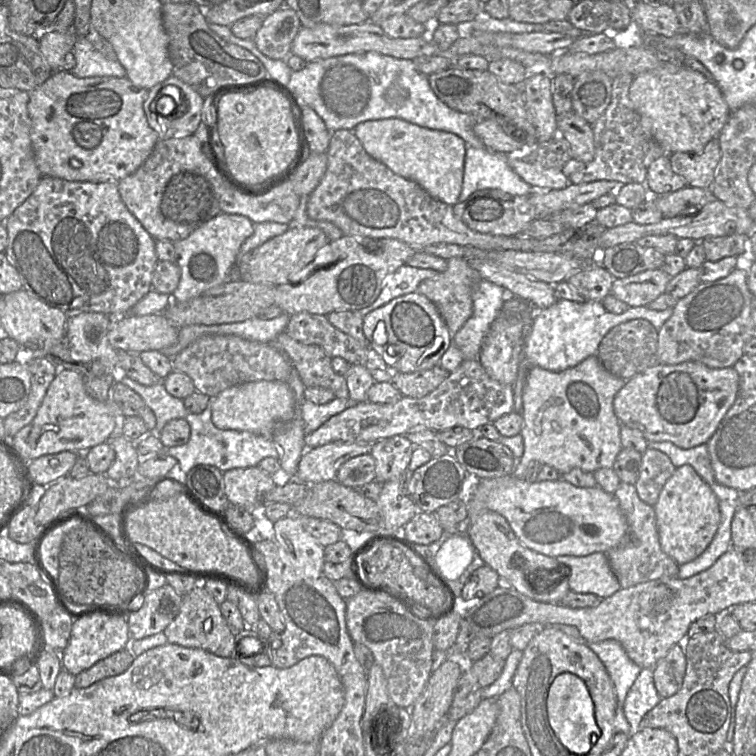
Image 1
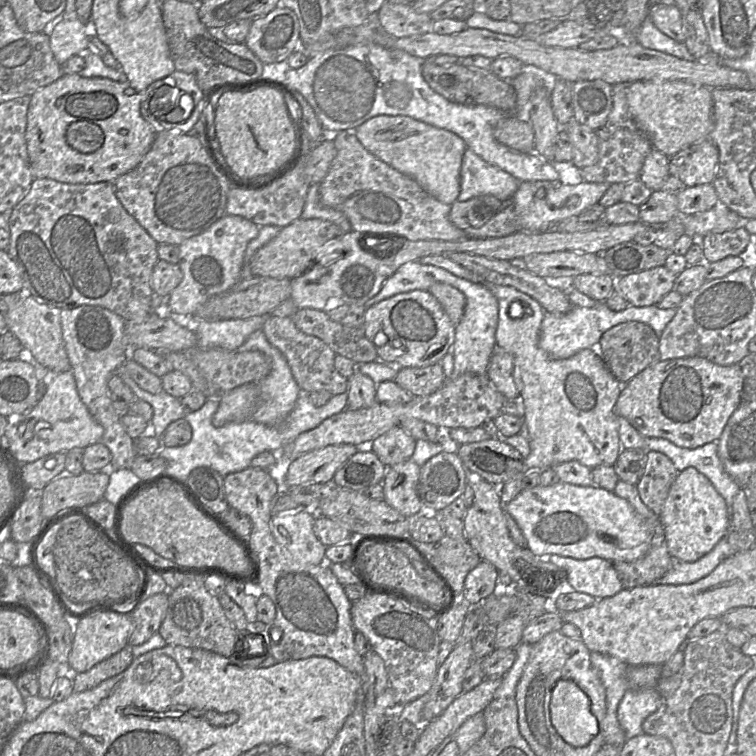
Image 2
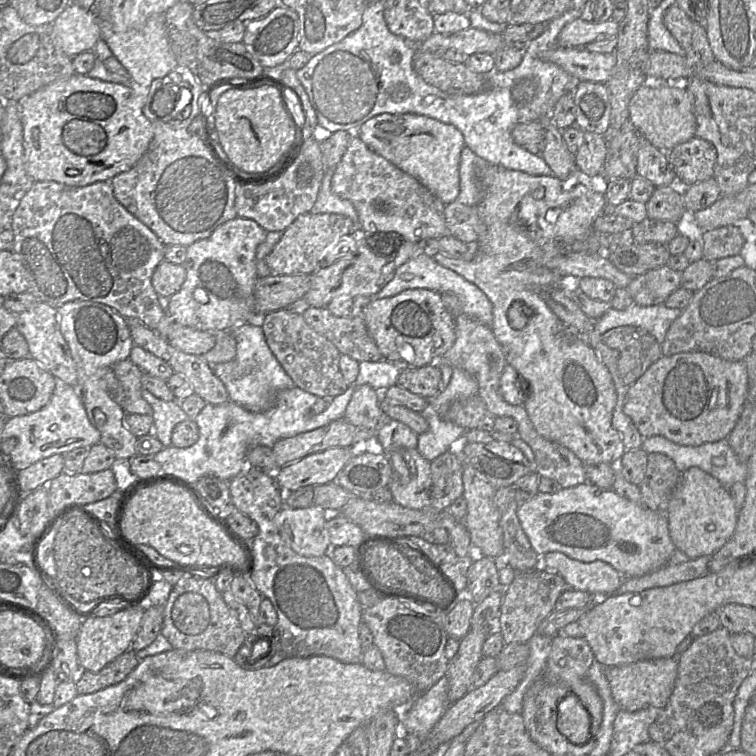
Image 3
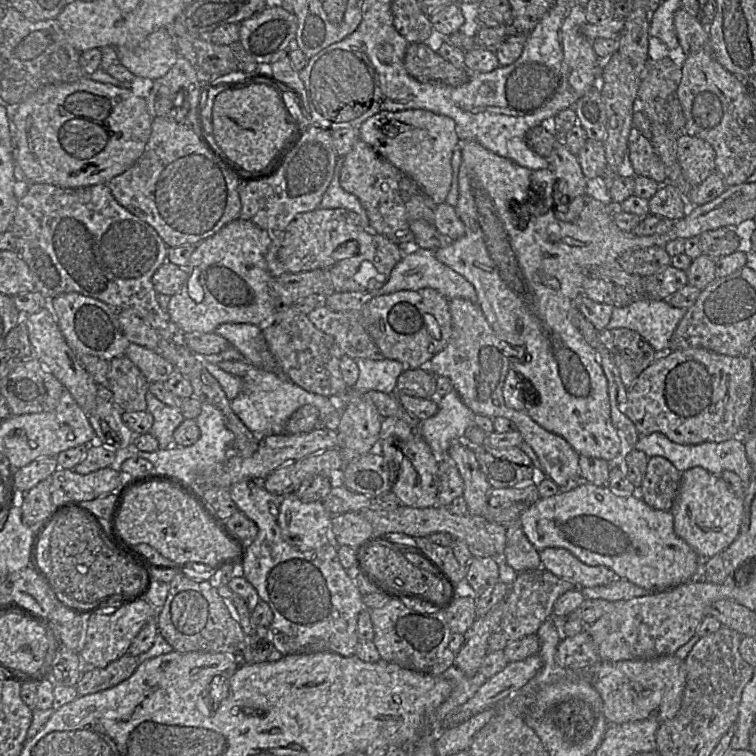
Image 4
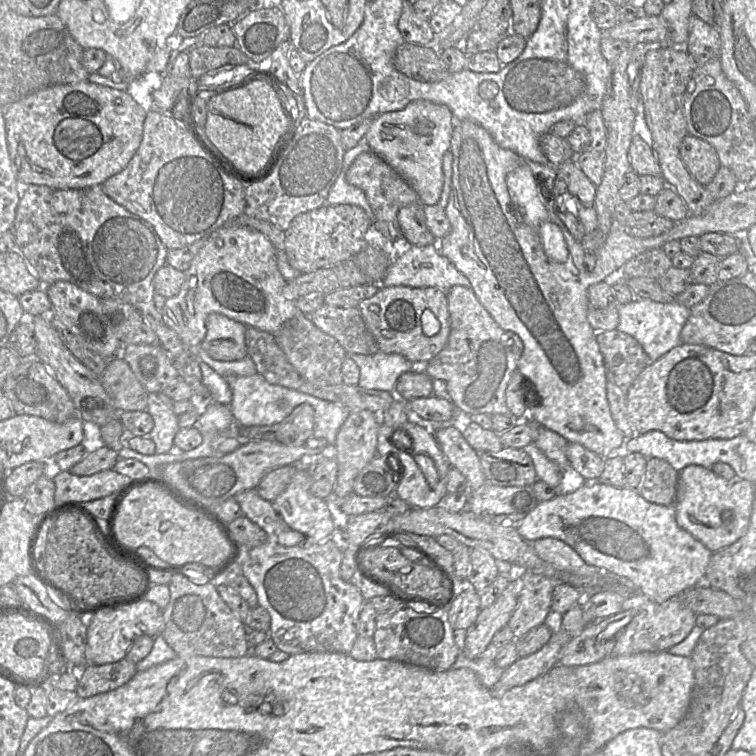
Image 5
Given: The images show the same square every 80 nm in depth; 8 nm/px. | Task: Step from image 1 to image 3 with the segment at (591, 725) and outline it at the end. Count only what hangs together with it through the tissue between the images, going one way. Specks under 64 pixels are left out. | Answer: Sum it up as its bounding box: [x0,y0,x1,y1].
[557,694,591,744]

